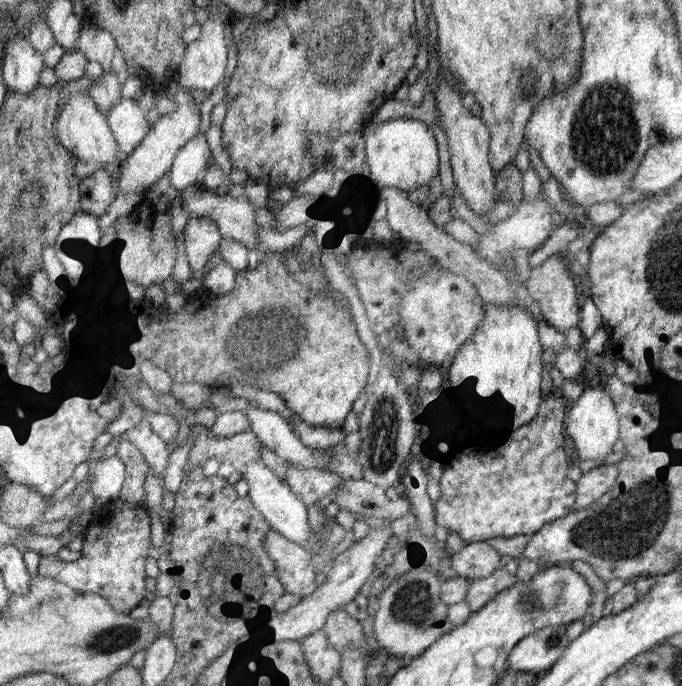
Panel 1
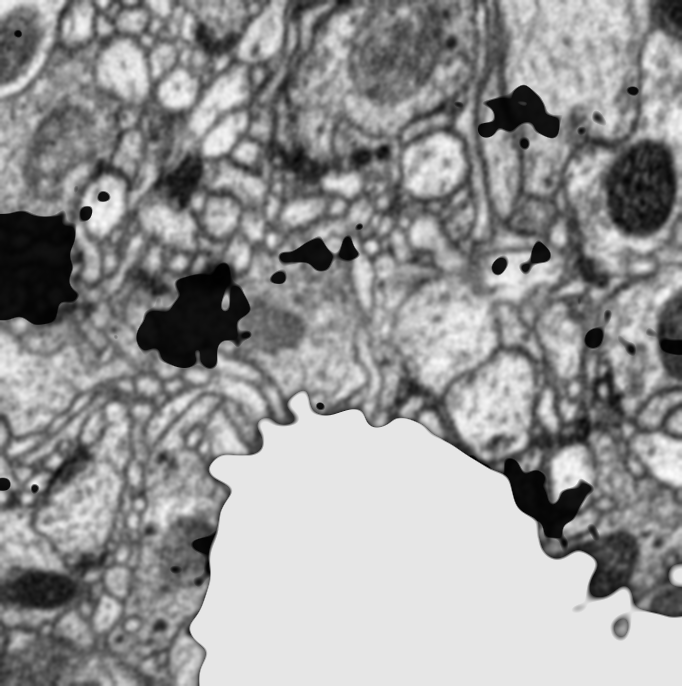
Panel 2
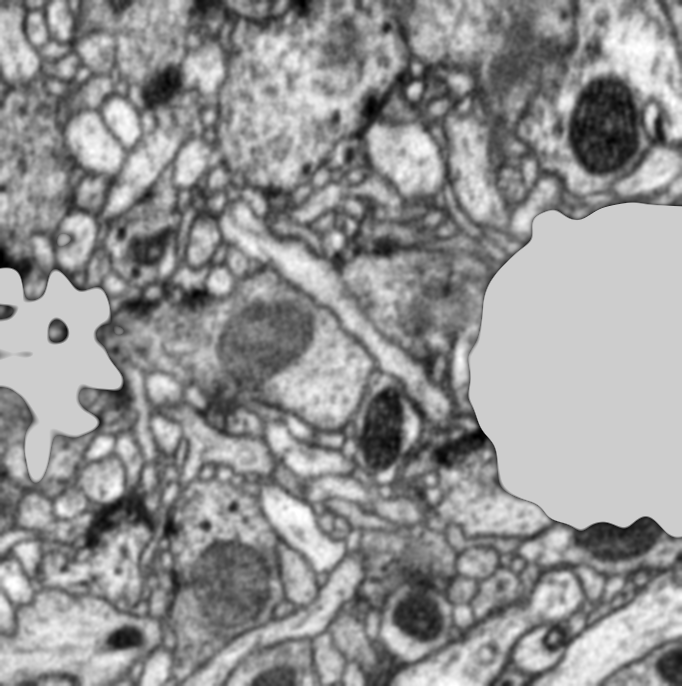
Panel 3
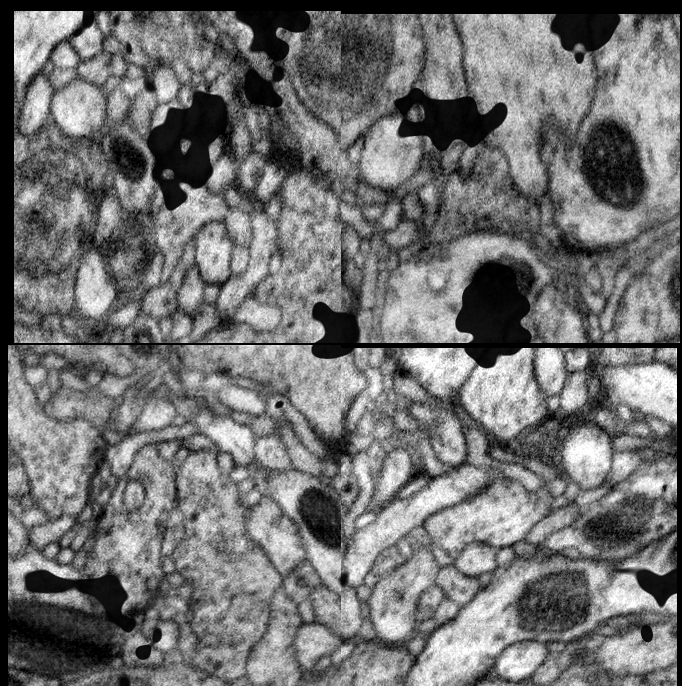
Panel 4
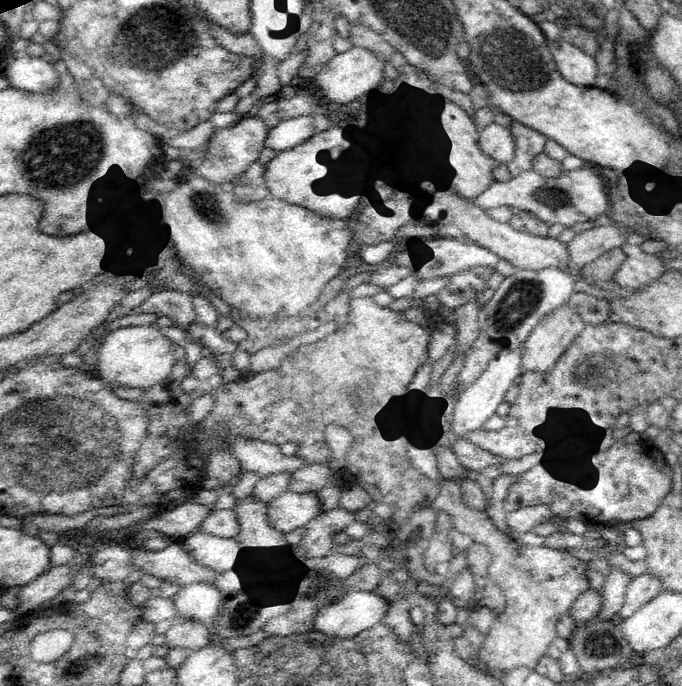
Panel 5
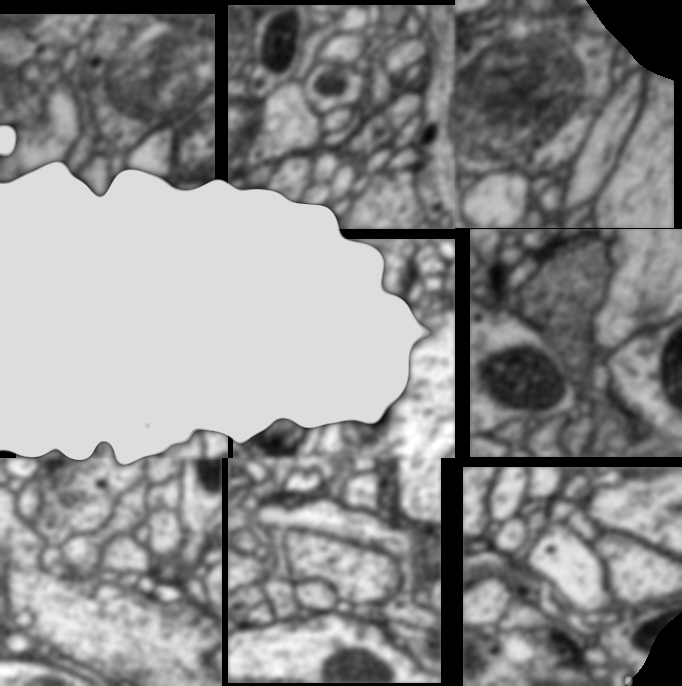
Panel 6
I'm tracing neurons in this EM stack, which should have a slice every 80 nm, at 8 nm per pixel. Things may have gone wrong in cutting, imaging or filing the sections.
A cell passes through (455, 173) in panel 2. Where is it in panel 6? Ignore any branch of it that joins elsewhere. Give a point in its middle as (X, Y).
(497, 203)

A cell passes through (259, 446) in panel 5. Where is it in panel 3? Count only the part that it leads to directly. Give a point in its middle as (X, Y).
(321, 200)

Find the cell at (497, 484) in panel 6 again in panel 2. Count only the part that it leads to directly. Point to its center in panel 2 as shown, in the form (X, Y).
(546, 413)

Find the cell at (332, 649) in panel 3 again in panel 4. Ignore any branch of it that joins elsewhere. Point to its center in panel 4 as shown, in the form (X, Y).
(313, 641)

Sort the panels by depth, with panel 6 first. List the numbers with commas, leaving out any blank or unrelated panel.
6, 4, 5, 2, 1, 3

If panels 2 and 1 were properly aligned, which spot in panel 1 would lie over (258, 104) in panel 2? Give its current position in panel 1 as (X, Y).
(215, 124)

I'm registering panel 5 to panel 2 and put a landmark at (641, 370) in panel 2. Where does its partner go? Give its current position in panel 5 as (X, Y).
(214, 70)

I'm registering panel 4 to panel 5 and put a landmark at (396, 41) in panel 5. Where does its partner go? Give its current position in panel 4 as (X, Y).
(603, 499)

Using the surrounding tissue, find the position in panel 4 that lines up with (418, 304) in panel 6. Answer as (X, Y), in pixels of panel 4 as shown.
(368, 274)

